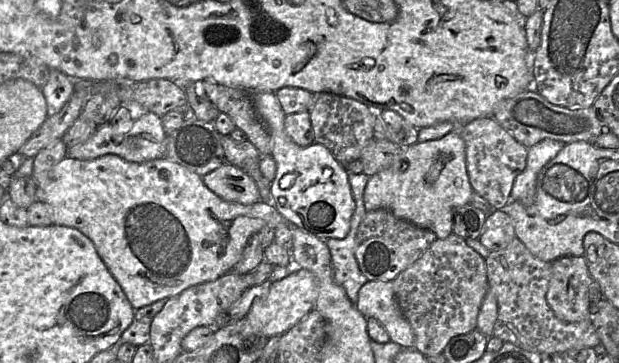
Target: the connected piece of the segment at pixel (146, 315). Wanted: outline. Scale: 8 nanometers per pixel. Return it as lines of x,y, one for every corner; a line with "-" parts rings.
161,299
135,310
133,321
122,333
119,342
121,344
130,343
136,347
149,343
151,323
157,313
162,310
167,300

